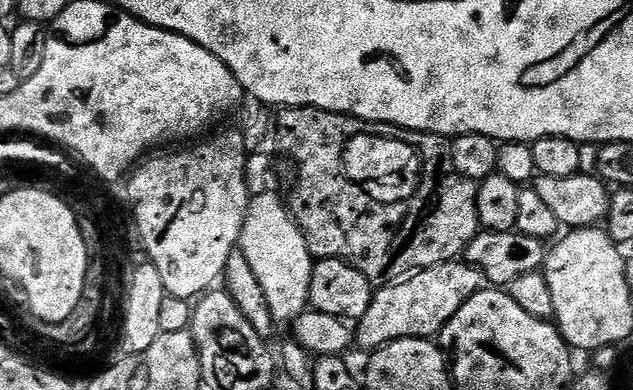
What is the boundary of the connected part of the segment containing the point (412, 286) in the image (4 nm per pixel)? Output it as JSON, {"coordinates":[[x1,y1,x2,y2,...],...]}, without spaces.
{"coordinates":[[463,259,420,269,410,277,376,288,371,295,369,311,365,311,365,315,354,326,354,344,366,351,374,351,390,341,406,337,438,338,449,319,453,319,460,307,469,303,469,299,473,299,473,295,477,295,483,288,483,272]]}

